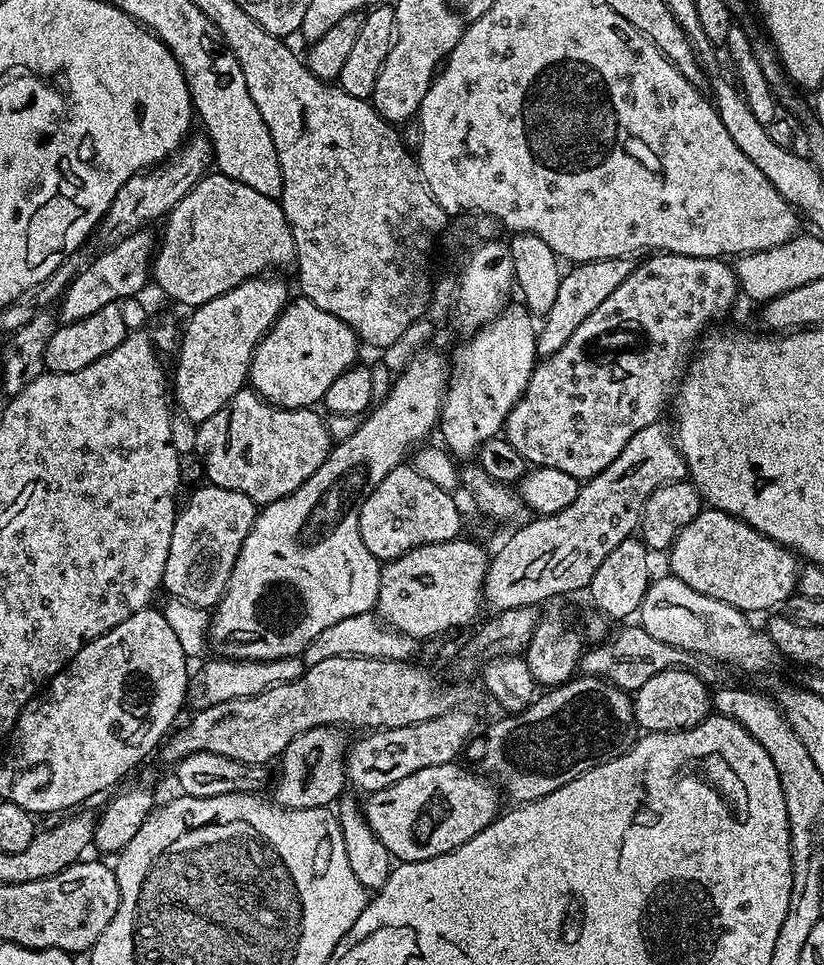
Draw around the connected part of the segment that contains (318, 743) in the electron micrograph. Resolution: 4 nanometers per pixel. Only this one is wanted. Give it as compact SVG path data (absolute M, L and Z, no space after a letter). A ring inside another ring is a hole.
M318 726L314 730L302 730L298 738L286 746L286 750L278 757L280 777L276 780L275 803L282 808L294 810L310 810L311 808L328 808L335 805L346 792L346 757L350 740L344 737L345 729L340 726Z

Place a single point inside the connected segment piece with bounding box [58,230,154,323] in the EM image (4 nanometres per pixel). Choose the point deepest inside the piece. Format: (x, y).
(120, 272)

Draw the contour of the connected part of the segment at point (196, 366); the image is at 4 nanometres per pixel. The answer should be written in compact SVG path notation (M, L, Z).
M268 278L247 280L245 284L226 290L226 294L218 294L218 298L210 298L210 302L195 305L191 309L192 317L188 325L182 328L178 353L175 355L174 404L179 415L197 426L206 422L206 418L218 414L218 410L222 410L222 406L226 406L226 402L230 402L230 398L234 398L234 394L238 394L238 390L249 383L248 371L254 350L261 338L276 325L276 319L284 313L284 308L290 302L288 288L282 281L264 279Z

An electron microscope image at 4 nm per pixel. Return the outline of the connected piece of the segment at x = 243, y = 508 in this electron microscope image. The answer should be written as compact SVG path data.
M210 483L203 487L185 504L183 501L177 511L162 588L169 597L212 610L224 596L242 542L246 542L246 534L250 534L250 526L256 521L258 506L246 494L238 494L238 490L226 490Z

